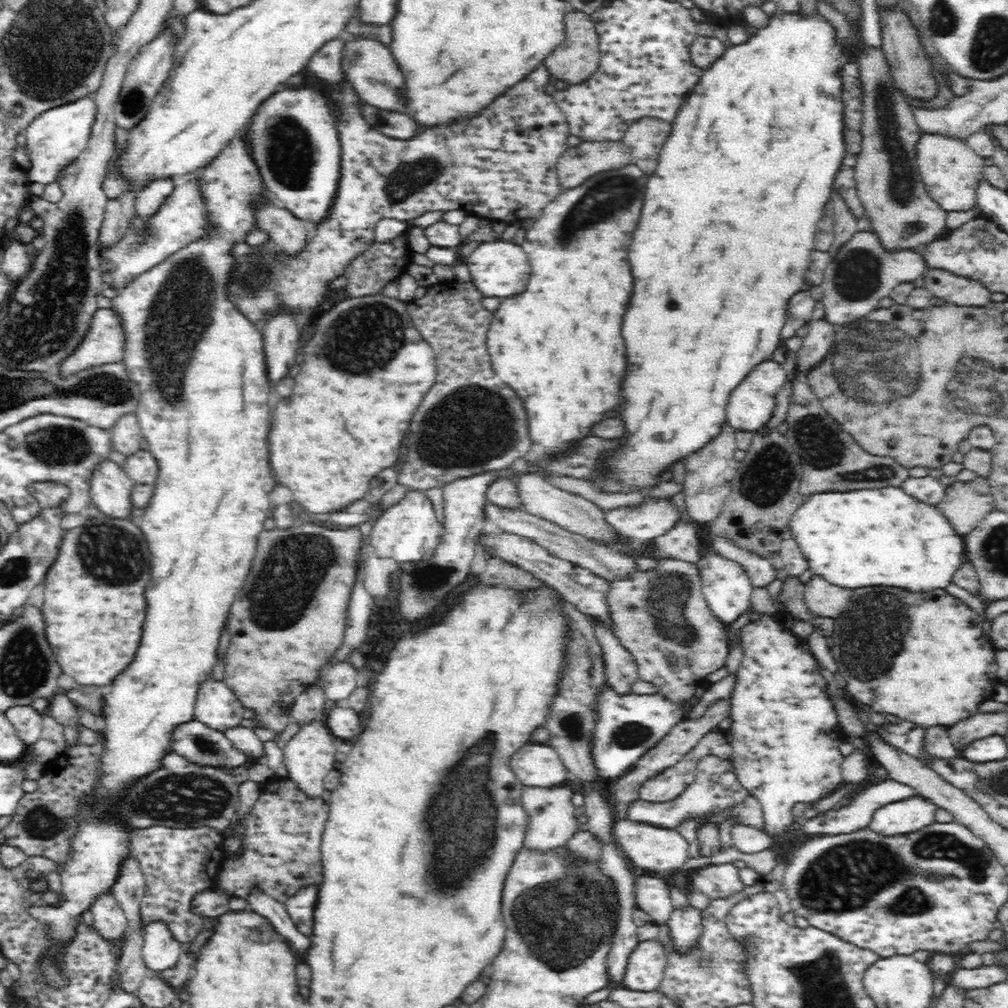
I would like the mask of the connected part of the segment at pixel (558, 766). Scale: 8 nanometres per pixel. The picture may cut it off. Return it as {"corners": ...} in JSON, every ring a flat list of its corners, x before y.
{"corners":[[526,744,510,760,512,772,524,786,552,787,570,780,559,754,550,746]]}

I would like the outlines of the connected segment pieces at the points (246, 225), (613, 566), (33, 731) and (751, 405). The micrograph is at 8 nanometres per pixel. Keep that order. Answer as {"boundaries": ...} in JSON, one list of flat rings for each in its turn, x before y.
{"boundaries":[[[241,132,236,138,234,138,234,142,230,142,227,148,224,148,222,152,218,154,214,158,214,160,210,161,204,168,200,168,199,172,193,177,196,178,196,182,199,182,199,194,200,199,202,199,202,203,204,203,204,207,206,207,206,228,204,228,204,232,202,232,202,236,198,236,196,240,192,240,185,248,178,250,174,255,168,256,164,262,153,266,148,270,148,272,144,272,140,276,137,276,137,279,134,279,132,283,130,283,127,287,124,287,122,290,117,291,117,295,112,298,112,306,111,309,120,317,120,327,124,330,123,336,123,356,122,363,124,363,124,369,126,369,126,375,128,378,138,385,138,389,141,392,140,401,137,404,136,410,133,413,138,421,138,426,140,427,140,432,142,433,143,438,148,440,149,451,152,453,152,456,156,459,158,465,158,478,154,484,154,492,150,497,150,502,144,507,144,514,136,518,132,519,133,522,136,522,138,526,140,526,141,531,143,532,144,538,146,538,146,542,148,543,148,548,150,549,150,566,152,566,152,574,150,574,150,584,146,584,146,592,144,592,144,596,146,596,146,622,144,622,144,634,142,634,142,644,140,644,140,648,138,648,138,654,136,654,136,658,134,658,134,662,120,674,120,676,116,676,116,680,112,682,112,686,110,686,110,692,106,694,103,692,102,696,104,696,104,708,102,708,102,714,104,714,104,738,100,737,100,741,103,740,103,752,100,754,100,764,98,764,98,768,92,774,92,790,90,790,90,796,86,798,86,800,80,800,80,810,78,810,78,814,76,814,76,832,70,836,70,848,68,848,68,852,66,852,66,860,62,862,62,864,58,864,56,872,60,873,60,881,61,881,61,892,62,900,60,901,59,906,51,906,51,905,39,905,28,908,28,915,34,917,34,919,40,921,42,923,42,927,44,927,44,935,50,939,50,943,54,945,54,948,50,950,50,952,46,952,40,960,38,960,38,971,40,971,40,975,42,975,42,981,46,983,46,985,50,985,52,989,59,989,60,987,67,987,69,985,69,978,67,978,67,974,65,974,65,970,63,970,63,964,61,964,61,960,59,960,59,952,57,952,57,946,63,947,66,943,73,941,75,934,77,933,77,926,80,923,84,923,82,921,82,914,84,912,91,911,93,904,106,893,113,892,113,886,115,882,120,878,120,873,122,872,122,865,133,856,132,848,129,848,131,845,131,836,136,829,131,828,123,818,119,818,119,810,117,810,117,804,127,797,128,791,134,788,135,784,141,781,141,778,145,779,145,776,151,775,153,772,156,772,161,769,163,760,170,754,171,746,173,745,174,732,176,732,179,728,182,728,184,724,192,722,191,720,195,719,195,704,197,703,197,694,198,691,201,690,201,684,205,683,208,679,214,678,212,676,212,672,214,672,214,666,217,665,218,660,218,644,220,644,220,636,222,636,222,628,224,628,224,624,228,622,230,616,230,608,234,606,234,603,237,600,238,593,242,590,242,585,245,583,246,577,249,575,254,556,256,556,256,549,258,544,258,535,264,531,264,520,266,518,272,516,272,508,270,508,270,502,268,502,268,494,272,492,272,488,276,486,276,478,274,478,274,474,272,474,272,470,268,468,270,466,270,448,268,448,268,432,270,432,270,404,268,404,268,398,270,398,270,386,272,386,272,382,269,380,267,364,266,364,266,355,265,355,265,340,264,335,260,331,260,325,256,324,256,322,252,322,238,307,233,300,231,300,231,284,233,283,233,272,238,270,239,260,236,258,232,258,232,254,230,254,230,250,232,250,232,246,236,246,236,244,240,244,240,242,245,242,249,232,253,230,259,230,257,228,257,208,261,207,270,196,267,196,267,186,265,185,264,179,262,179,262,173,260,173,260,169,258,169,257,162,254,160,253,148,248,139,248,134,245,132]],[[486,500,484,502,484,517,492,520,494,524,497,524,503,533,510,533,532,539,536,544,545,548,552,556,586,568,592,574,605,578,607,581,622,580,624,577,630,576,630,572,637,571,637,565,635,564,636,558,616,553,616,551,612,551,604,547,604,545,596,545,596,543,588,541,585,536,571,533,569,530,553,522,524,512,523,508,502,508]],[[32,705,9,708,5,712,7,719,16,730,17,736,27,746,34,744,40,739,45,712,40,712]],[[768,358,768,360,760,362,760,364,756,364,746,375,746,378,730,393,725,410,727,423,737,431,752,430,757,432,772,418,778,392,785,387,788,381,788,376,786,376,781,364,774,362,773,359]]]}

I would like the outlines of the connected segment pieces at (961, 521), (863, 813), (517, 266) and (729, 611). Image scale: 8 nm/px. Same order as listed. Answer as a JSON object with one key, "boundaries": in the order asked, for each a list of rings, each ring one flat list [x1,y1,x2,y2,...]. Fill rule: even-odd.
{"boundaries":[[[982,477,946,486,944,498,937,506,962,536,970,534,989,512,996,510,990,486]],[[894,779,882,781,881,783,874,783,864,787,852,797,849,805,841,807,839,810,830,809,824,814,816,815,808,819,806,822,796,821,791,828,795,828,797,832,814,834,814,835,839,835,856,832,861,828,868,827,872,820,872,815,882,806,890,804,891,802,898,802,899,800,906,800,916,796,916,791,912,787,896,782]],[[491,241,480,244,476,250,466,257,466,266,471,274,471,281,476,288,485,296,497,296,498,298,506,298,506,296,514,296,526,290,532,266,528,262,526,252,510,242]],[[708,552,697,562,699,575,702,577,702,593,710,611,727,627,744,612,748,611,754,587,742,565,732,559,724,558,716,552]]]}

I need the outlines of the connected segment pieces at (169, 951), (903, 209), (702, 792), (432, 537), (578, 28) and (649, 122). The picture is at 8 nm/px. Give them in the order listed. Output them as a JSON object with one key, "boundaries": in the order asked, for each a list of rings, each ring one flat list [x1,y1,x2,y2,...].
{"boundaries":[[[154,920,143,928,142,954,147,967,154,971,172,968,182,953,182,943,176,940,163,920]],[[864,45,860,48,860,53,852,56,852,60,861,68,861,83,864,88,862,152,858,156,854,174,858,198,870,218,871,232,876,234,887,252,896,254,902,250,919,250,947,231,947,212,929,195,918,171,916,152,918,142,922,140,922,132,913,116,913,108,908,104,907,96,894,86,883,51]],[[704,756,698,760,695,779,677,799,670,803,651,803,639,798,626,806,626,818,635,823,658,827,661,829,674,829,682,820,704,816,708,812,723,811,738,802,742,802,749,792,737,779,731,760,721,759,719,756]],[[409,489,398,504,387,508,374,520,368,544,373,554,380,558,393,558,398,563,417,562,434,556,442,532,442,524,425,491]],[[569,10,565,14,565,39,563,43,546,58,546,64,551,74,570,85,582,84,594,74,600,64,599,36,590,14,580,10]],[[644,118,625,130,623,144,630,149,632,163,646,174,652,174,658,164,662,144,670,134,670,124,664,120]]]}

